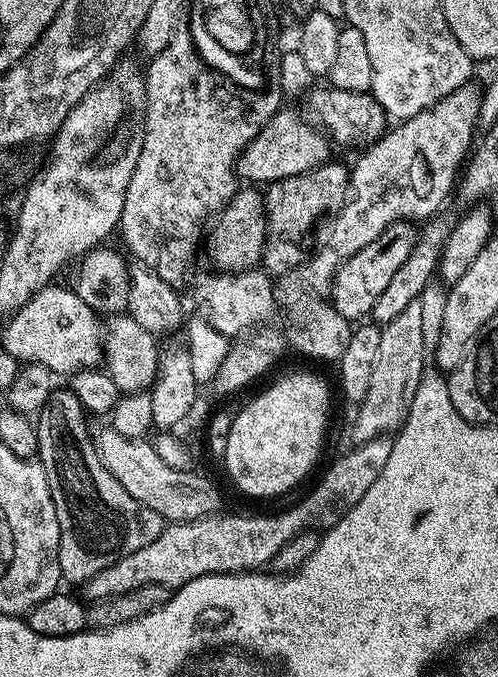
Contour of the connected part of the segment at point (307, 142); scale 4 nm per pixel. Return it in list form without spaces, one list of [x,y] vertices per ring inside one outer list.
[[[287,110],[275,112],[270,122],[266,122],[266,126],[236,159],[236,175],[241,181],[267,186],[276,180],[290,178],[294,174],[306,174],[329,163],[329,137],[315,123],[309,122],[303,115],[300,116]]]

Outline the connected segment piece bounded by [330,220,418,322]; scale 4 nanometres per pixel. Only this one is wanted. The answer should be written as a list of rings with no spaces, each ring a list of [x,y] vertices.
[[[411,220],[394,222],[380,237],[358,250],[339,268],[330,282],[332,288],[332,306],[350,322],[365,319],[372,311],[379,295],[386,290],[395,272],[410,258],[416,245],[418,228]]]

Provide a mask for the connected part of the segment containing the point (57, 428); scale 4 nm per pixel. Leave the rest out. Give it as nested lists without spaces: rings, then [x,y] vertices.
[[[53,390],[50,398],[38,413],[35,421],[38,438],[38,459],[46,470],[46,482],[50,482],[50,498],[54,498],[54,510],[58,514],[58,530],[60,545],[58,546],[58,566],[61,577],[76,586],[82,586],[98,570],[106,570],[106,566],[114,566],[126,554],[134,554],[134,550],[142,550],[142,546],[150,546],[158,534],[166,527],[164,517],[150,510],[150,506],[142,506],[110,470],[100,460],[96,452],[93,437],[88,436],[88,424],[84,421],[86,411],[71,390]]]

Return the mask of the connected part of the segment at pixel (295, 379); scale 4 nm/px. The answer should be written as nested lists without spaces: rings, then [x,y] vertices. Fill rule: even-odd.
[[[292,372],[276,380],[265,392],[260,392],[244,409],[233,415],[230,438],[226,438],[226,450],[222,457],[224,468],[240,492],[248,496],[280,496],[288,492],[299,480],[308,476],[308,471],[320,456],[324,444],[324,431],[328,428],[328,407],[332,396],[328,384],[312,372]]]

